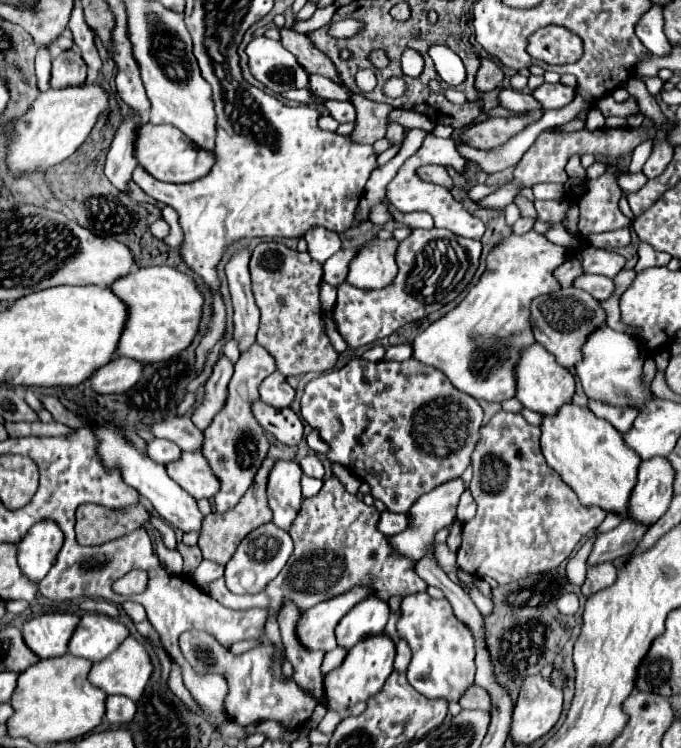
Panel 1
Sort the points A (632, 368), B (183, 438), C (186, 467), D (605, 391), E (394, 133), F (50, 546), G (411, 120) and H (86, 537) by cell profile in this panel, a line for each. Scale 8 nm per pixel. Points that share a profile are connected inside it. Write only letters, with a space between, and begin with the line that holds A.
A D
B
C
E
F
G
H

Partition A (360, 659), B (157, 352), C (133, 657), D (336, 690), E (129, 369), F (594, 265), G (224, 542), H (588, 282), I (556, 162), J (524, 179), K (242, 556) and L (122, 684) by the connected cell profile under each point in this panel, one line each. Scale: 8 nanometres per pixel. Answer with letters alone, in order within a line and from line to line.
A D
B
C L
E
F
G
H
I J
K

